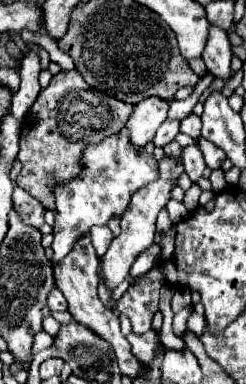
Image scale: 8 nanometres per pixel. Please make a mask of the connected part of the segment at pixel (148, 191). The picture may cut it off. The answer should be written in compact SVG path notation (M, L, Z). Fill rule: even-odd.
M172 141L164 147L164 154L174 157L176 161L172 159L162 159L158 165L160 165L160 179L150 183L150 187L144 187L142 191L138 191L136 195L132 195L132 201L126 209L126 213L122 215L122 233L110 243L108 251L100 257L100 275L102 275L102 281L106 283L106 287L110 291L114 291L124 279L126 275L130 273L130 267L132 263L136 261L136 257L140 253L144 253L152 243L154 243L154 233L156 233L156 217L158 217L158 211L168 203L170 199L170 189L174 187L178 175L184 171L182 165L180 165L180 151L182 147Z

